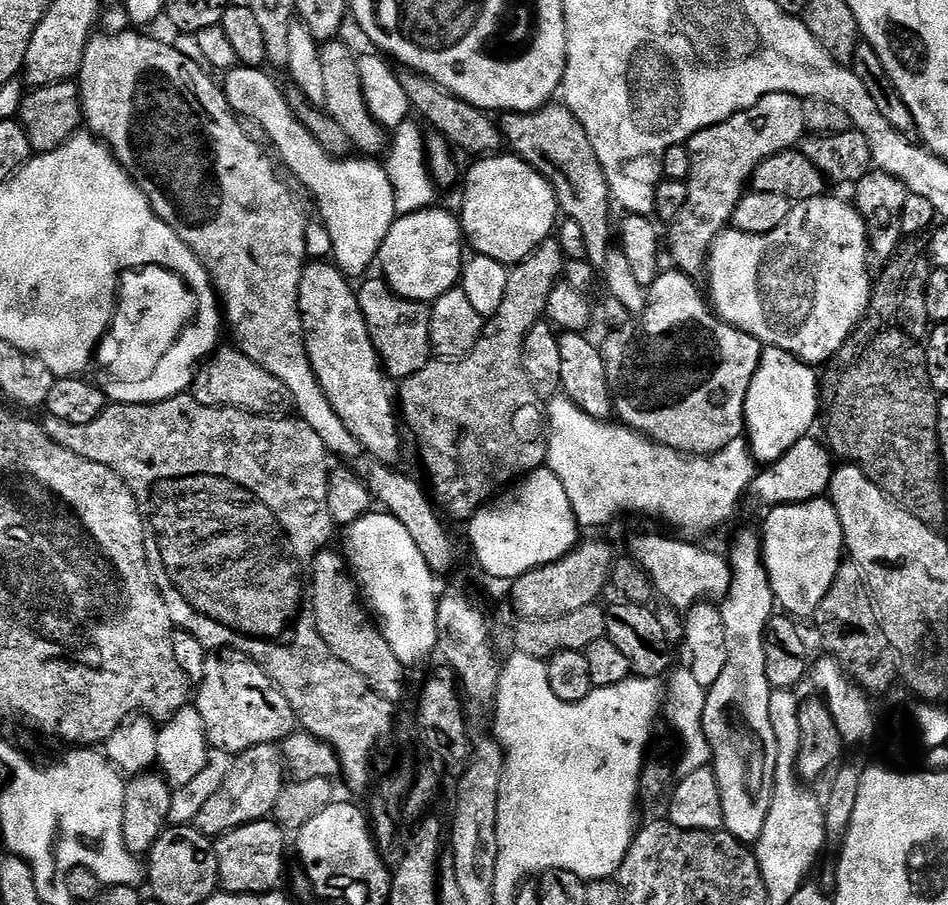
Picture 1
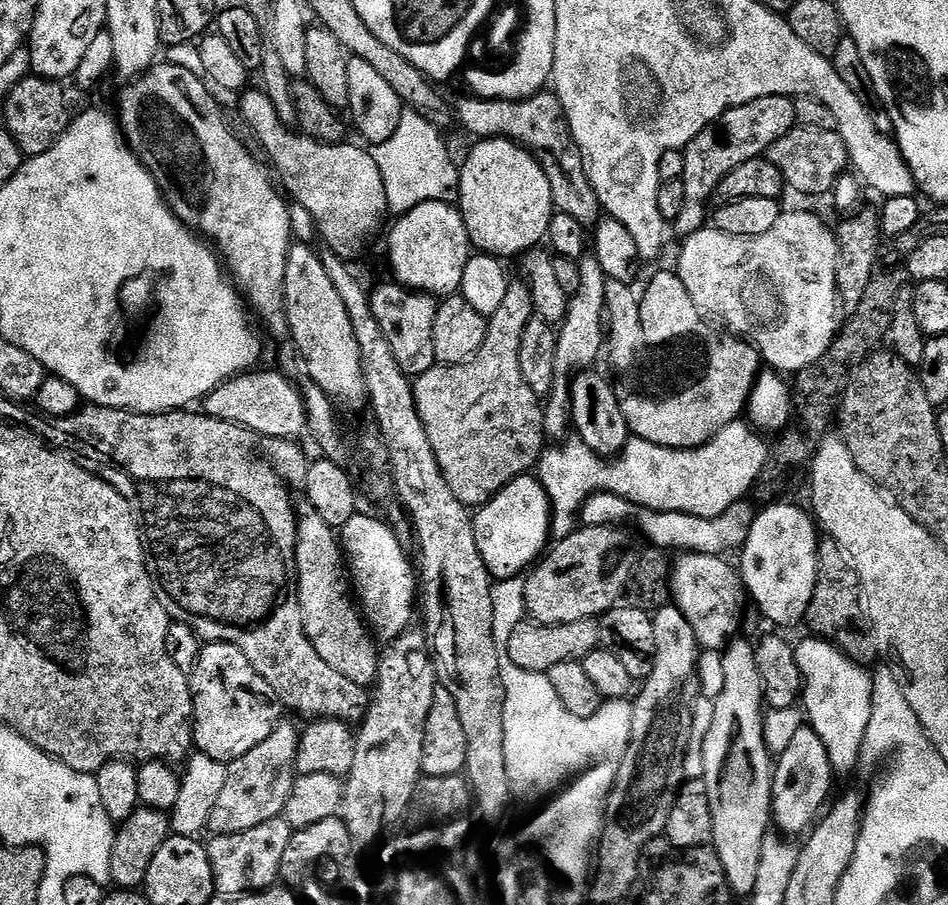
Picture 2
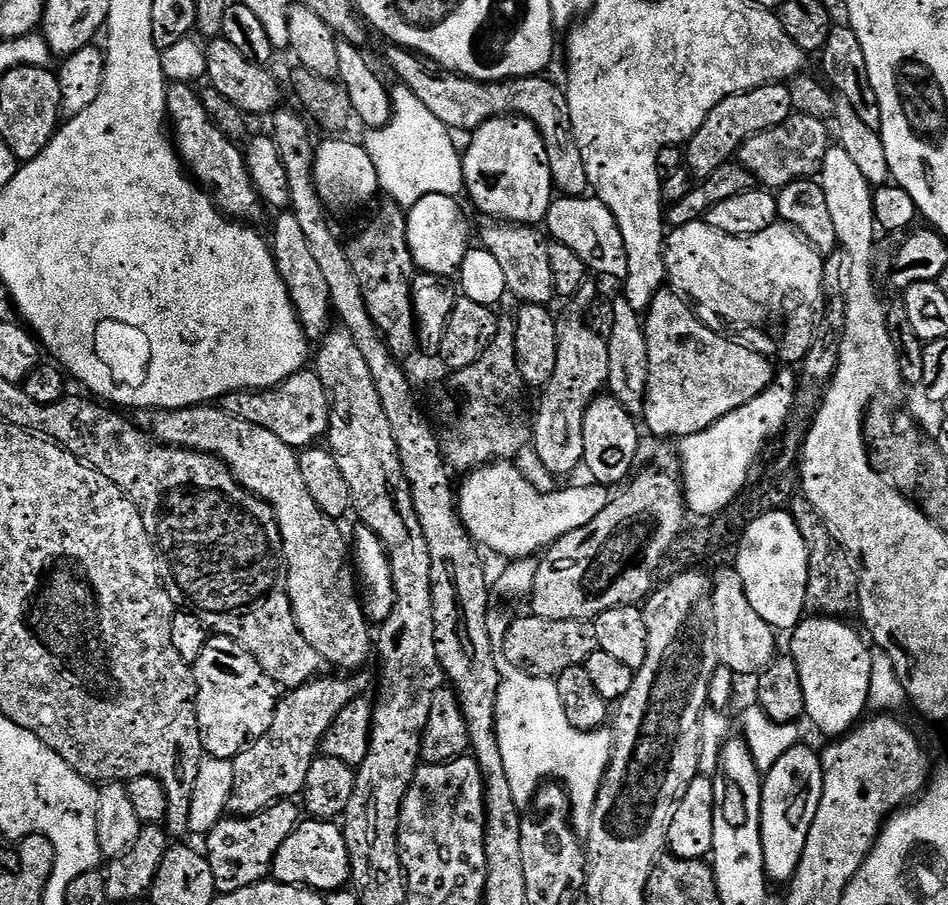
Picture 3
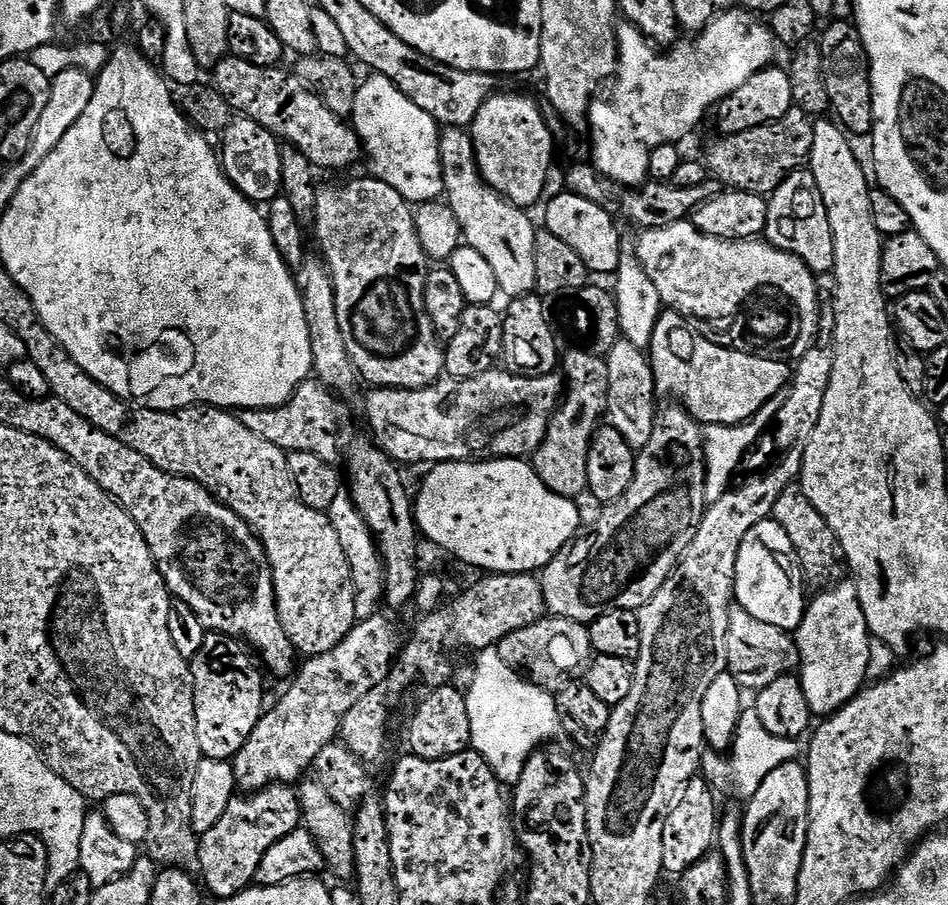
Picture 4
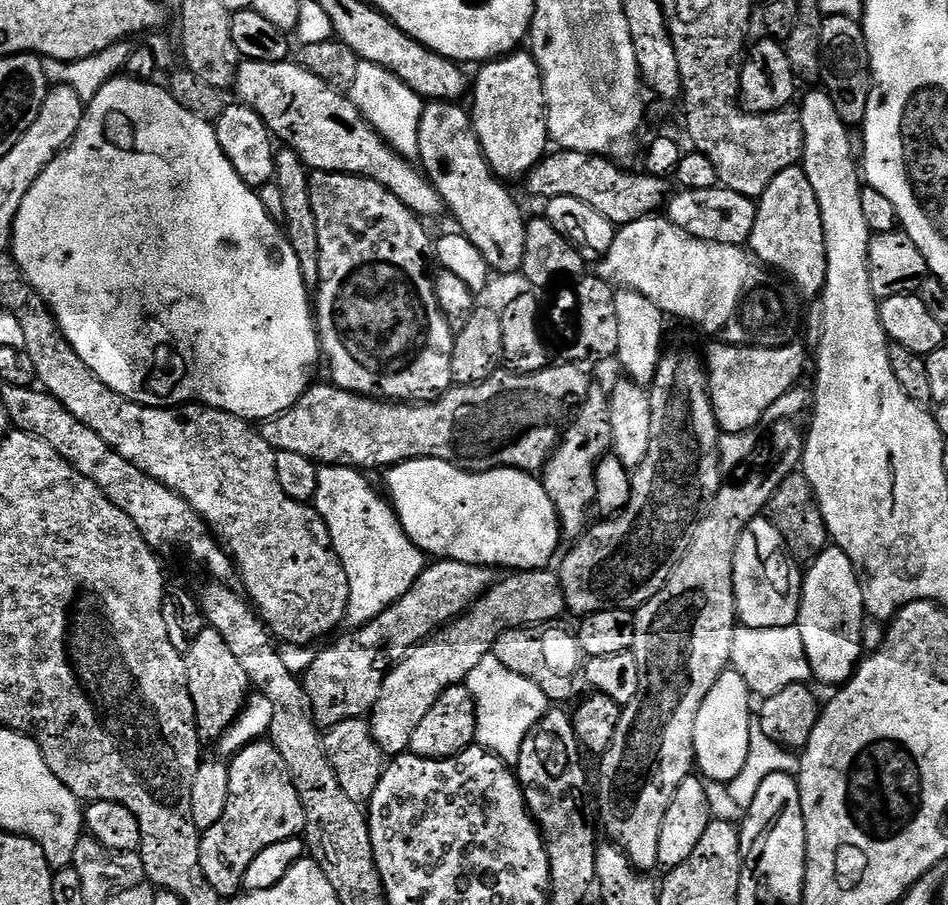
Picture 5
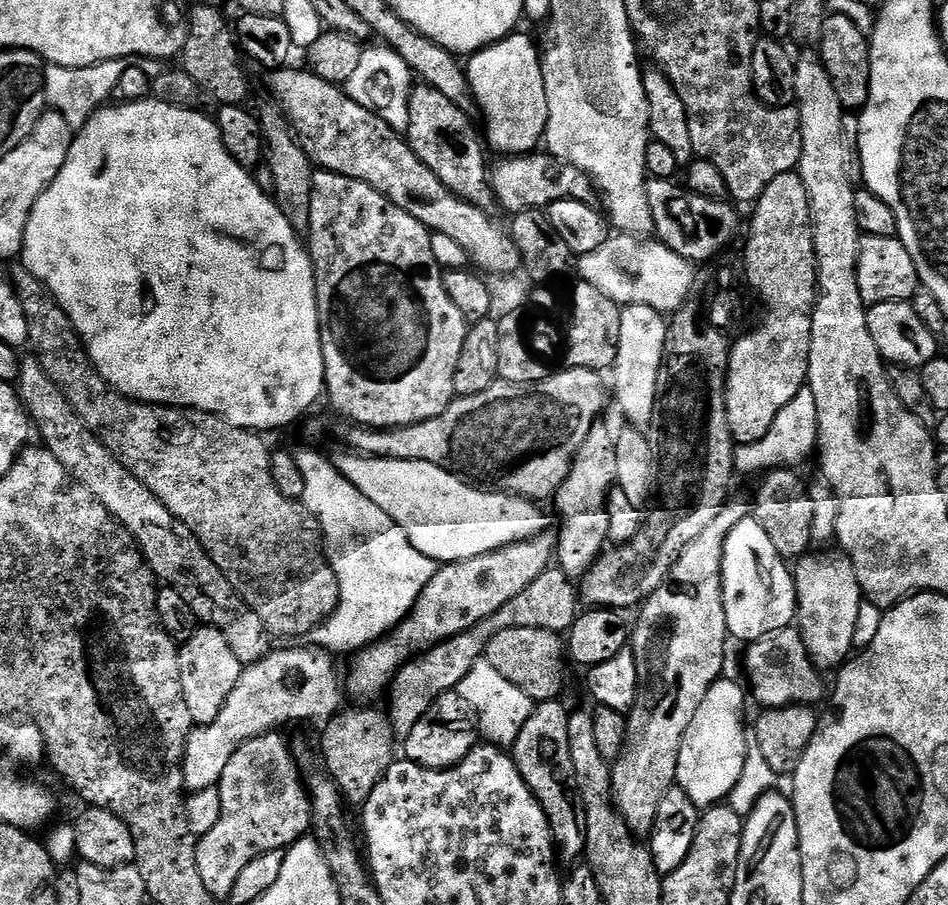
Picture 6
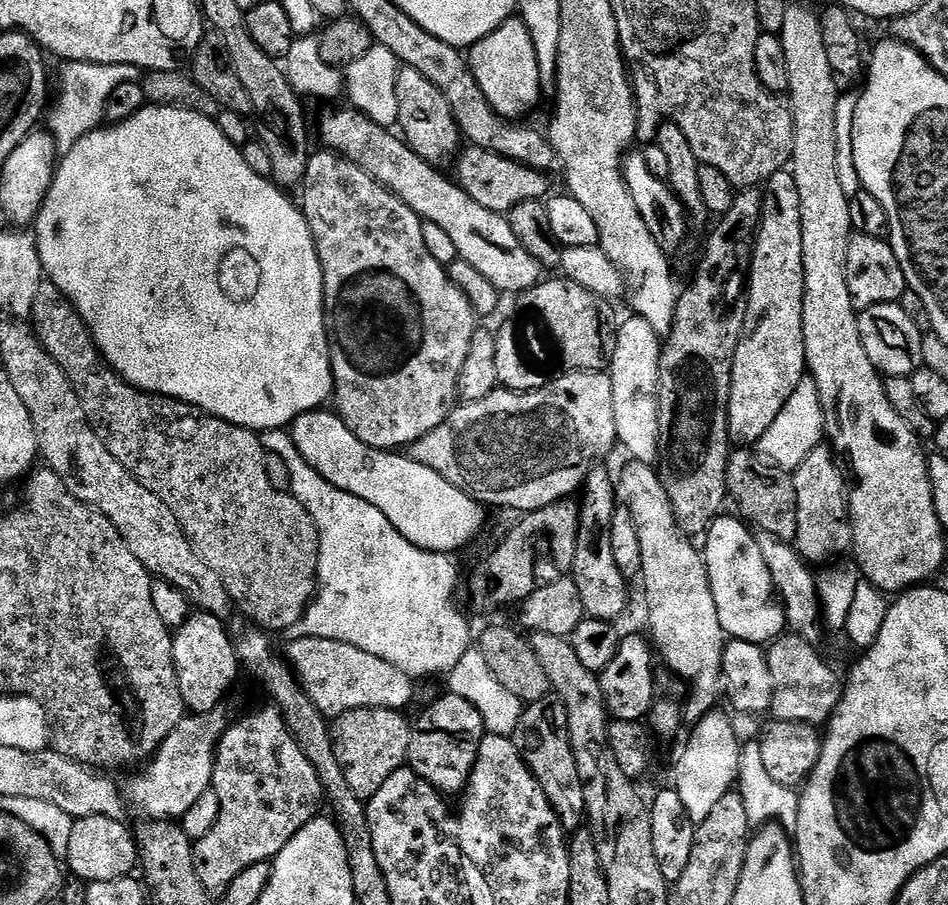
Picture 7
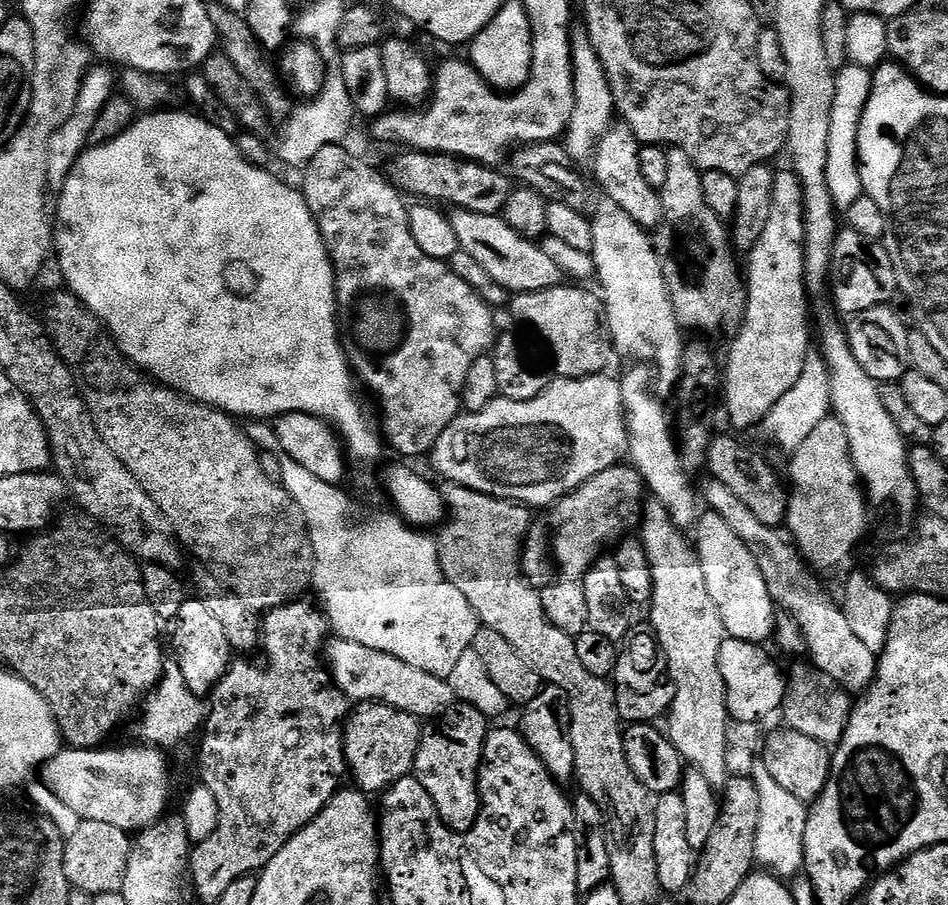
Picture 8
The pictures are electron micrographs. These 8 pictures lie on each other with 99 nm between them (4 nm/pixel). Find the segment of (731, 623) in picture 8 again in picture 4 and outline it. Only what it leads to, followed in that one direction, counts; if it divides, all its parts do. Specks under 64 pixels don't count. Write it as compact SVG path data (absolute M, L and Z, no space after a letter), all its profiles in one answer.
M769 518L758 522L744 533L738 550L734 593L739 607L754 614L758 622L770 622L770 626L778 626L783 632L795 633L803 622L806 607L806 588L803 583L796 584L796 576L798 580L798 561L790 534L786 534L776 520Z

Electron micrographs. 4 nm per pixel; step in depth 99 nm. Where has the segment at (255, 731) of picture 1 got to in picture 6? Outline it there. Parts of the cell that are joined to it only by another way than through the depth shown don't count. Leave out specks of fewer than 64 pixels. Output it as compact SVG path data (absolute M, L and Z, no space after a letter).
M207 626L197 627L196 633L183 641L179 653L182 694L186 698L186 706L190 706L193 725L214 722L214 718L222 714L222 706L226 706L226 698L230 698L230 690L234 690L238 682L242 671L240 659L234 650L230 650L230 642L222 638L219 630Z

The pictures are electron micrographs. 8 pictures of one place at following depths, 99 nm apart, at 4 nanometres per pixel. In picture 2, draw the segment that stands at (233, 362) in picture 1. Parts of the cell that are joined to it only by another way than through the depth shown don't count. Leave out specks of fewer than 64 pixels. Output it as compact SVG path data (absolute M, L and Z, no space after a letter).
M249 370L241 372L239 376L231 376L228 380L223 380L214 391L203 397L204 415L234 422L238 426L249 428L251 432L266 436L300 438L300 435L305 435L308 414L299 387L283 371L260 371Z

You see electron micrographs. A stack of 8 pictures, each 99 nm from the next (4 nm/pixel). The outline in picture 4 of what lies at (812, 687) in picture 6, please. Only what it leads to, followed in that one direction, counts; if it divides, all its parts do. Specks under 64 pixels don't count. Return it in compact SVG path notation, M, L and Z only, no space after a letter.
M739 606L729 608L728 614L727 671L740 683L741 689L765 688L770 686L770 682L774 682L774 678L789 675L797 667L796 642L789 633L783 632L778 626L770 626L770 622L758 622L754 614Z

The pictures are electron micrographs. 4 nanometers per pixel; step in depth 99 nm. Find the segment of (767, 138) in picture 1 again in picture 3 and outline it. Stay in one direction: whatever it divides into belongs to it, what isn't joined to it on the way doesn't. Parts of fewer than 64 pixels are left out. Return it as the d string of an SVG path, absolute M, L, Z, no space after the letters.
M767 84L761 88L755 88L749 92L743 92L737 96L728 96L702 122L692 139L686 145L686 167L693 177L703 178L714 174L718 166L729 163L739 153L740 147L751 136L757 136L768 128L778 126L786 122L794 114L790 102L790 90L788 84Z

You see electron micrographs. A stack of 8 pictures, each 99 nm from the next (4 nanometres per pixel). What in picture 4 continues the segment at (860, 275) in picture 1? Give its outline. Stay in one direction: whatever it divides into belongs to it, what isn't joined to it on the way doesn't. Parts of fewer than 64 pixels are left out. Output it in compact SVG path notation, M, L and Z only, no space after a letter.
M688 220L678 222L674 226L649 228L639 233L640 240L635 241L636 257L648 274L654 286L658 286L660 303L665 309L680 312L682 315L699 320L724 320L728 322L739 312L740 307L760 288L777 288L794 302L800 315L800 333L794 352L797 357L804 356L808 348L813 347L816 329L820 326L820 298L818 295L817 277L794 254L786 250L778 250L763 238L754 240L727 240L714 238L710 234L702 234Z

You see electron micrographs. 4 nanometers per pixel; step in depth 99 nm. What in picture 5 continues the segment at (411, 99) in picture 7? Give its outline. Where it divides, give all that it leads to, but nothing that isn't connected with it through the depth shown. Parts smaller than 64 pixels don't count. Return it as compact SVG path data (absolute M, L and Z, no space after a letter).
M432 102L425 107L418 130L419 163L456 219L455 227L481 252L489 269L519 273L526 254L526 215L508 193L509 185L489 166L471 115L460 107L456 102Z

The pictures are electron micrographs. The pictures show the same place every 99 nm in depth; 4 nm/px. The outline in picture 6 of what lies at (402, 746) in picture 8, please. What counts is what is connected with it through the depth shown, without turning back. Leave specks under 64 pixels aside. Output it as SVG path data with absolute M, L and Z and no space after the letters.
M376 706L352 707L356 708L341 710L323 725L324 737L318 746L322 751L323 765L340 787L345 801L349 805L363 806L370 794L374 794L374 786L382 782L386 770L390 770L397 759L398 737L392 728L392 721L381 709L379 712Z

